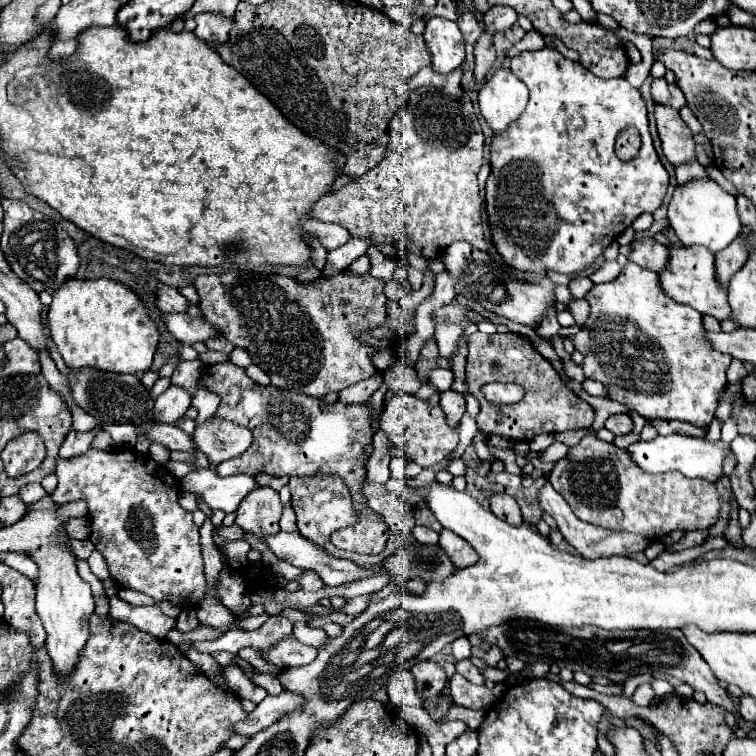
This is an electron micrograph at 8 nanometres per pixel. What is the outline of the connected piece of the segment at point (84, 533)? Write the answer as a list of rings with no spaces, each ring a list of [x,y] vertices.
[[[85,517],[70,519],[65,529],[71,539],[89,539],[89,521]]]

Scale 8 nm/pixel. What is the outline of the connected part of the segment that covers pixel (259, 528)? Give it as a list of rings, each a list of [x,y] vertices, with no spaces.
[[[257,487],[251,491],[237,509],[235,523],[245,527],[247,533],[259,535],[273,535],[279,533],[279,519],[281,519],[281,501],[279,493],[271,487]]]

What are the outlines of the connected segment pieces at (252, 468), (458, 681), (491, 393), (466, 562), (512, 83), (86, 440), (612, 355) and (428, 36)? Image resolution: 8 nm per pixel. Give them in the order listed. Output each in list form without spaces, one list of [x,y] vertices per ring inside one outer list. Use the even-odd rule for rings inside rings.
[[[231,361],[211,365],[201,375],[201,385],[221,397],[217,415],[231,419],[233,423],[251,429],[253,445],[241,453],[241,457],[229,459],[217,466],[220,477],[237,475],[257,475],[269,473],[273,477],[307,477],[321,473],[339,475],[353,497],[353,507],[357,511],[357,523],[339,529],[331,535],[331,543],[339,549],[355,553],[381,553],[389,539],[389,529],[385,521],[367,507],[363,495],[365,459],[367,445],[373,443],[373,429],[369,425],[369,409],[365,405],[327,405],[323,399],[307,397],[303,393],[281,391],[277,387],[261,387],[253,383],[243,367]]]
[[[455,673],[449,679],[449,689],[451,689],[453,701],[467,709],[485,709],[493,701],[503,697],[503,693],[507,691],[507,687],[503,683],[497,683],[493,689],[489,689],[485,685],[473,685],[459,673]]]
[[[493,382],[483,387],[483,395],[485,399],[489,399],[495,405],[503,405],[503,403],[517,403],[523,397],[523,389],[519,385],[513,383]]]
[[[449,529],[441,531],[439,545],[445,549],[445,553],[451,557],[451,561],[457,569],[477,563],[477,553],[473,551],[473,547],[469,547],[469,543],[465,543],[465,539],[461,539],[459,535],[455,535]]]
[[[499,67],[479,89],[479,109],[489,127],[499,133],[521,115],[527,97],[525,83],[511,69]]]
[[[69,431],[69,435],[65,437],[61,449],[59,449],[59,457],[61,459],[73,459],[73,457],[79,457],[83,455],[85,451],[89,451],[91,443],[93,443],[93,437],[95,433],[77,433],[77,431]]]
[[[627,263],[615,281],[593,285],[585,299],[591,305],[591,315],[585,321],[583,331],[571,337],[575,349],[585,355],[585,377],[605,383],[613,401],[627,405],[631,411],[643,415],[647,421],[677,419],[699,427],[709,427],[717,411],[721,391],[727,387],[725,369],[729,367],[733,357],[713,351],[713,347],[705,343],[701,313],[691,309],[689,305],[681,305],[675,299],[669,299],[669,295],[661,291],[659,275],[653,271],[645,271],[635,263]],[[659,359],[665,361],[665,369],[661,369],[661,375]]]
[[[429,17],[425,23],[425,43],[433,55],[433,67],[439,73],[449,73],[465,61],[465,43],[455,21],[445,17]]]

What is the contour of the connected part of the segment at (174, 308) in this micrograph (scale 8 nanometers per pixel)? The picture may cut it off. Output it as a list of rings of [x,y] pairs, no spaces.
[[[159,285],[157,291],[157,305],[163,313],[187,313],[189,301],[175,289],[167,285]]]

